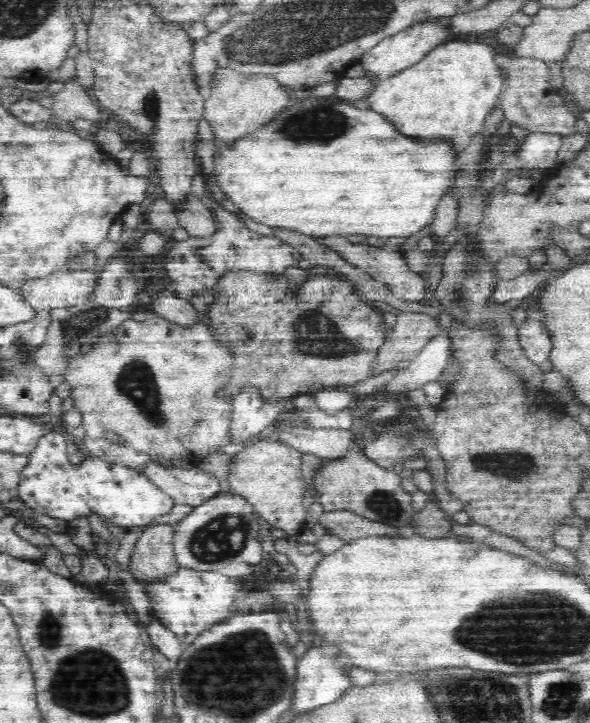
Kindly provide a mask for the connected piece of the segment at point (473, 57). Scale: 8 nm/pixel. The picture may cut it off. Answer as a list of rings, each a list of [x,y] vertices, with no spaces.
[[[476,40],[446,42],[431,49],[415,64],[400,69],[393,76],[378,80],[372,90],[365,95],[365,100],[368,101],[369,110],[386,116],[400,134],[420,142],[444,140],[458,154],[464,148],[468,148],[472,136],[482,132],[480,128],[485,123],[486,116],[506,86],[499,71],[500,66],[495,64],[495,55],[493,48],[484,42]]]

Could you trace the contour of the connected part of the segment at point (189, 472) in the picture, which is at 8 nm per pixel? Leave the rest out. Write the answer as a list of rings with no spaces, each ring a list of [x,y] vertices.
[[[153,459],[146,460],[135,468],[171,496],[175,504],[198,506],[208,496],[214,496],[224,484],[202,465],[190,468],[178,468],[174,465],[166,467]]]

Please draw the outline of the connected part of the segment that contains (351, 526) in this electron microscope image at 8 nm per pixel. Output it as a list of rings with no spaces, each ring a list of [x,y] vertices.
[[[349,510],[324,511],[318,524],[323,526],[329,535],[340,538],[344,543],[364,536],[400,537],[398,527],[362,518]]]

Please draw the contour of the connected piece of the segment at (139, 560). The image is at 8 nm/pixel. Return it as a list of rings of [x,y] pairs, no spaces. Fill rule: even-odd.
[[[162,524],[150,528],[134,544],[127,570],[143,587],[150,602],[154,599],[156,585],[167,581],[183,567],[178,563],[173,544],[174,532],[170,525]]]

